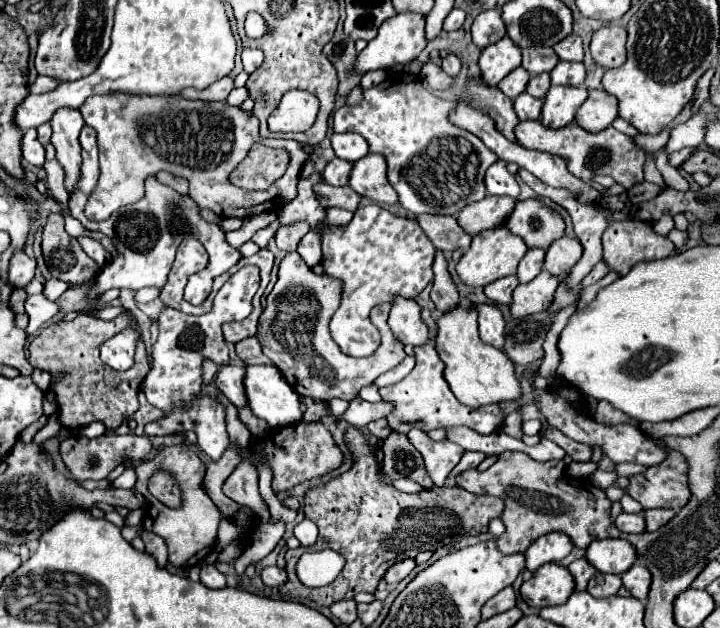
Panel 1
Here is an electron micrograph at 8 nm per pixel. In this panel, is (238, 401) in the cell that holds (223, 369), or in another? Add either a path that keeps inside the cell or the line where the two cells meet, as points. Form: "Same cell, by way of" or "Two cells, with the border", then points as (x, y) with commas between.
Same cell, by way of (230, 385)

